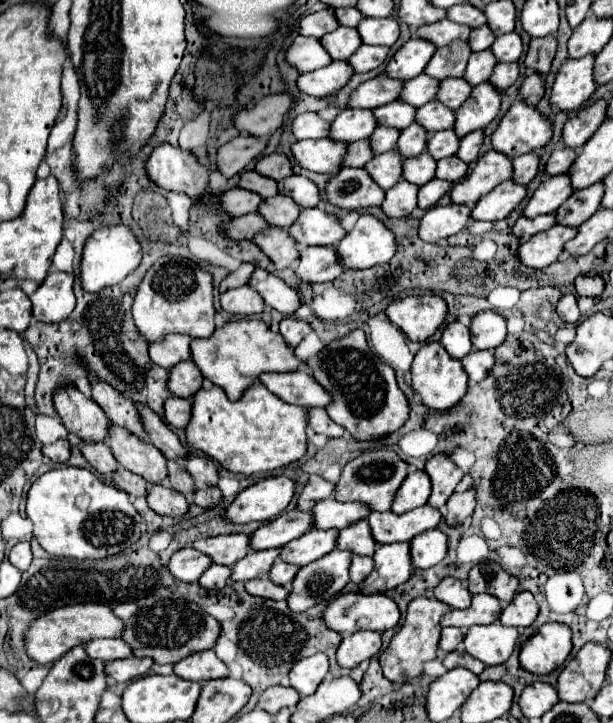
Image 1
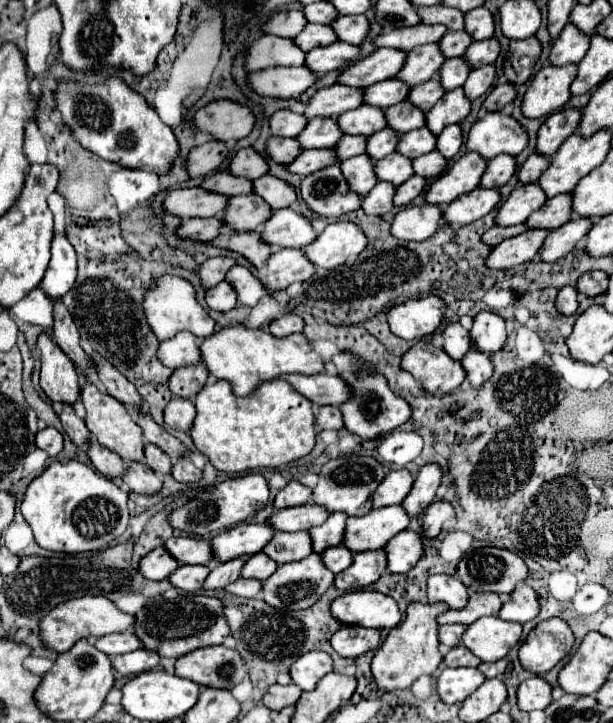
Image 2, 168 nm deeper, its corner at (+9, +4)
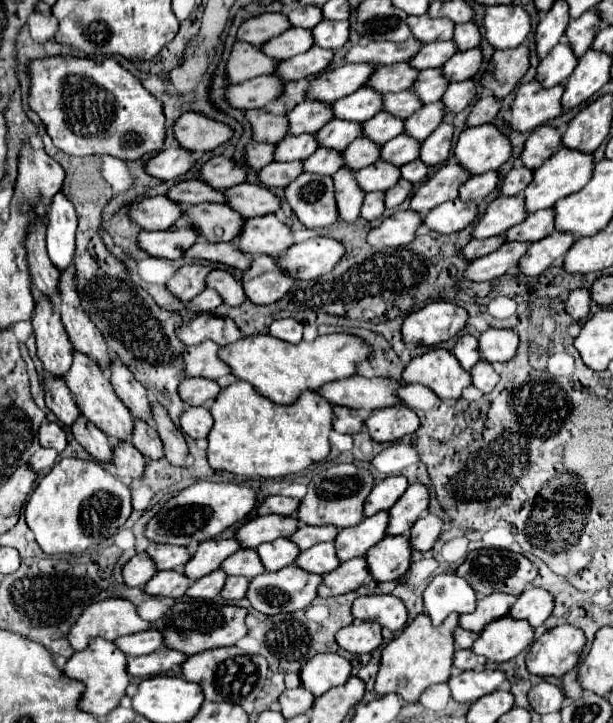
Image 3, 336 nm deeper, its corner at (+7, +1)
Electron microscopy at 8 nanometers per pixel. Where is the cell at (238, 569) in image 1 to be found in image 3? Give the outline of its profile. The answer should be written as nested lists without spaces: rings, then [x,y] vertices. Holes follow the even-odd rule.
[[[216,569],[216,571],[212,571],[212,573],[200,577],[198,581],[194,581],[194,583],[188,587],[186,595],[188,595],[190,599],[210,601],[210,599],[214,599],[214,597],[220,593],[224,581],[226,581],[224,571],[222,571],[222,569]]]

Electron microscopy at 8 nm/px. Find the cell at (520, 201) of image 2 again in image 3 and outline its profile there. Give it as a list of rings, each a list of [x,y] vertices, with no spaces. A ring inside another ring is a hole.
[[[498,197],[488,205],[486,213],[474,225],[472,237],[488,239],[494,235],[502,235],[508,227],[520,223],[524,217],[526,209],[522,207],[520,197]]]

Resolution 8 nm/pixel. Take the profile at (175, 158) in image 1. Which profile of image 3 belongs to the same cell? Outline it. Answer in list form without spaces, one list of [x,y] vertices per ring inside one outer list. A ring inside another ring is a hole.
[[[76,55],[42,57],[28,63],[28,73],[28,105],[34,113],[38,113],[38,117],[46,125],[48,135],[60,151],[68,155],[112,155],[122,161],[134,161],[162,149],[166,133],[162,101],[156,99],[150,91],[146,91],[142,83],[114,57],[106,57],[102,61]]]

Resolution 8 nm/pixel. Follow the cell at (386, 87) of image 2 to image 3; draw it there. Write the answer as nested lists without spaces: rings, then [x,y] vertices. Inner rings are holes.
[[[360,87],[356,93],[334,101],[330,105],[330,109],[332,109],[334,119],[364,123],[366,119],[372,119],[378,111],[382,111],[382,107],[378,105],[380,99],[382,99],[382,95],[378,95],[376,91]]]

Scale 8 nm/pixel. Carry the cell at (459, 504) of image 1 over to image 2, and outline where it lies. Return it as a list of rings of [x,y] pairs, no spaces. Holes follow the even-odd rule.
[[[436,500],[434,504],[428,506],[428,510],[424,514],[424,534],[428,538],[436,538],[442,532],[442,524],[454,516],[456,516],[456,512],[450,502]]]

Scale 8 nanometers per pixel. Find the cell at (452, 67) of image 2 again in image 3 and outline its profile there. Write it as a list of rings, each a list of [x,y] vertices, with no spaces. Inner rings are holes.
[[[426,69],[418,73],[414,81],[414,93],[422,103],[432,103],[432,101],[440,101],[448,85],[450,81],[442,75],[440,69]]]

